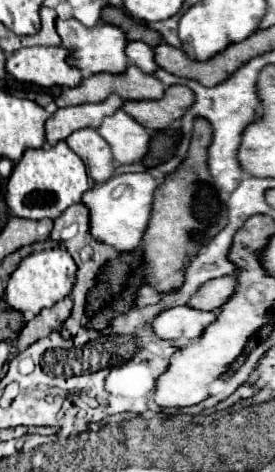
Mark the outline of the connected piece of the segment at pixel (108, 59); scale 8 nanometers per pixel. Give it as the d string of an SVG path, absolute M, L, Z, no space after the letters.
M56 19L56 31L62 39L62 45L70 51L70 63L78 67L84 75L96 75L96 73L122 73L128 67L126 59L126 35L120 27L98 23L96 27L84 27L78 19Z

